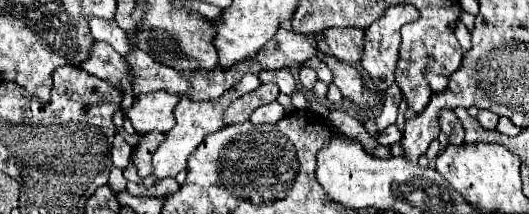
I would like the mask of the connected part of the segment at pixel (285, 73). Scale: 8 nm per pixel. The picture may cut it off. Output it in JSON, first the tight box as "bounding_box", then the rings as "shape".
{"bounding_box":[258,68,296,96],"shape":[[[284,68],[284,70],[262,70],[262,72],[258,72],[258,78],[260,78],[262,84],[266,84],[266,82],[278,84],[280,92],[282,92],[282,94],[288,94],[288,96],[296,90],[294,76],[290,74],[288,68]]]}

